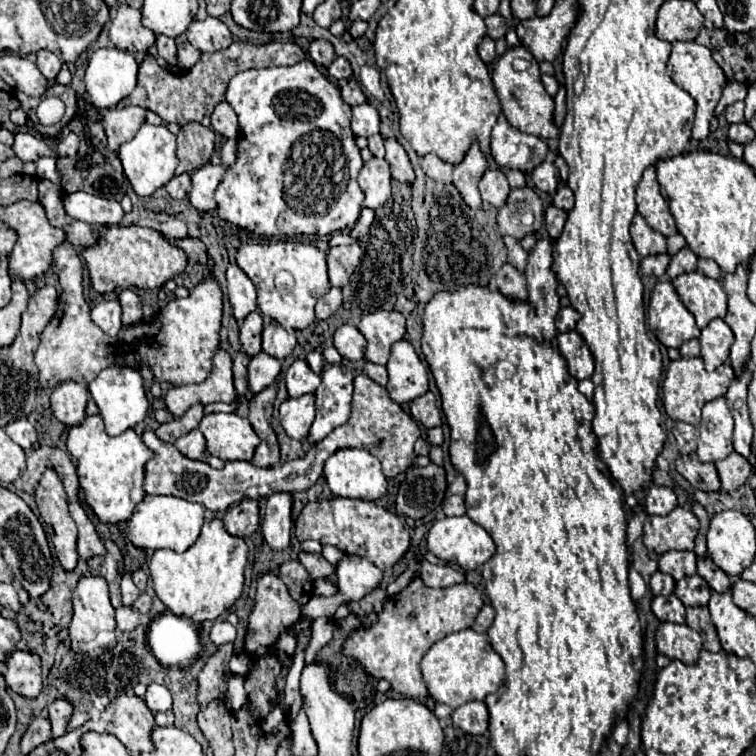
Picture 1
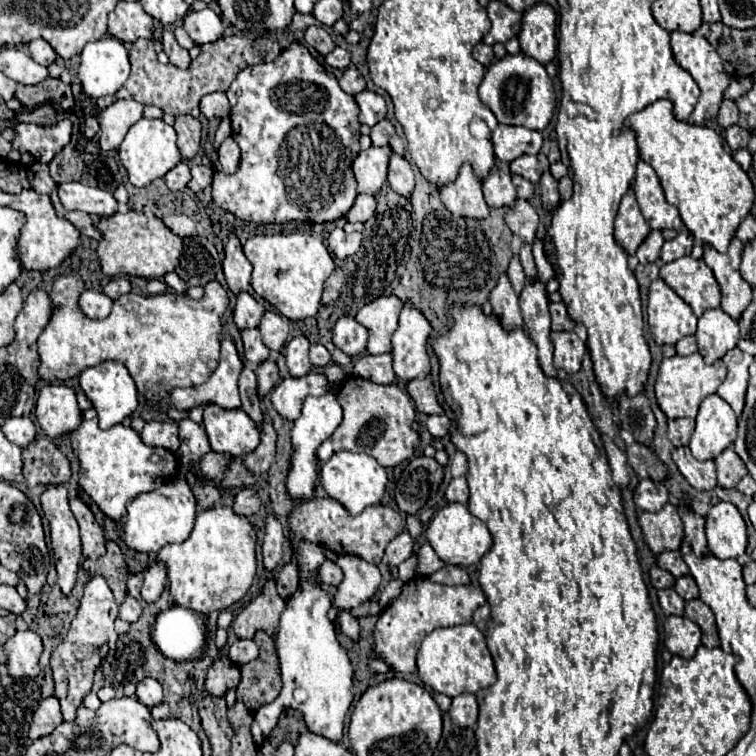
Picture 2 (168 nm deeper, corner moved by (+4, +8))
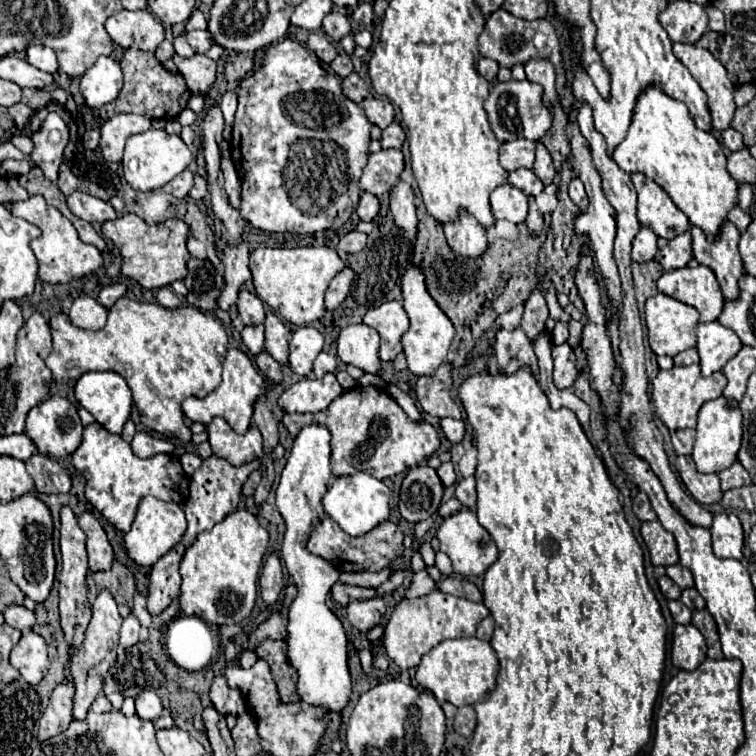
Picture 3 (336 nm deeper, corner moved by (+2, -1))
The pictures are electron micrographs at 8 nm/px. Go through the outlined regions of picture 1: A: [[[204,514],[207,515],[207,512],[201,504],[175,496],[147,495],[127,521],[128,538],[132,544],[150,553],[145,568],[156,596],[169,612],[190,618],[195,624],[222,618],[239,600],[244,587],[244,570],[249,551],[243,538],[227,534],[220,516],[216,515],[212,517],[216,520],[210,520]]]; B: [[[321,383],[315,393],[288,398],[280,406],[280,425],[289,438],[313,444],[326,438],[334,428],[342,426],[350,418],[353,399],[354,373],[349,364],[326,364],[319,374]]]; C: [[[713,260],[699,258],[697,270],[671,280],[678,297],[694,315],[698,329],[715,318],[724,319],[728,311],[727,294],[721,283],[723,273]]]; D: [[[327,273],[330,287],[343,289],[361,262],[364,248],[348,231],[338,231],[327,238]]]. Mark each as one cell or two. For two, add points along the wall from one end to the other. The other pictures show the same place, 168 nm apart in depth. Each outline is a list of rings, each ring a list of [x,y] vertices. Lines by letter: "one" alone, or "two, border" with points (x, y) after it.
A: two, border (207, 519), (195, 541), (183, 551), (157, 548), (149, 552)
B: two, border (315, 393), (315, 415), (309, 427), (306, 441)
C: two, border (696, 271), (713, 277), (720, 282)
D: two, border (359, 242), (343, 245), (327, 248)

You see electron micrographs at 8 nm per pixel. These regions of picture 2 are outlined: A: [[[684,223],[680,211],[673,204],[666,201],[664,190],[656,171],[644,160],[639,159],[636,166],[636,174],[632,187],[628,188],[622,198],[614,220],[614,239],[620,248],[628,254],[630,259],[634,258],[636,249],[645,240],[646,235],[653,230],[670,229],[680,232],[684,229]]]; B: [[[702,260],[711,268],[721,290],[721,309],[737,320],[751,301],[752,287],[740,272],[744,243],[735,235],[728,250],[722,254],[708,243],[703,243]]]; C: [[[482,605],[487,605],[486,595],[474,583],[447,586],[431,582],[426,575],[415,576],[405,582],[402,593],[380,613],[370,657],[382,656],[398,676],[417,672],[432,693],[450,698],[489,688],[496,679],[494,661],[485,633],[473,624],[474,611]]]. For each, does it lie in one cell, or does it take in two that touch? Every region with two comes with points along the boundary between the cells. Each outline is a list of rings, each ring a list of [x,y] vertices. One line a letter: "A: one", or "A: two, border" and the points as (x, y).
A: two, border (632, 187), (641, 216), (650, 228)
B: one
C: two, border (472, 623), (437, 627), (430, 631), (421, 640), (416, 652), (417, 671)

